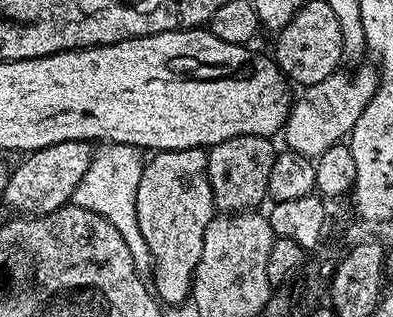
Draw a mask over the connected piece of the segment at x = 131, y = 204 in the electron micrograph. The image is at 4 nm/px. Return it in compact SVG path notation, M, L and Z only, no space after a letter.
M105 143L97 147L92 154L92 161L82 175L81 182L74 190L71 203L77 204L82 210L94 210L94 214L102 214L114 230L126 242L130 250L130 258L134 258L137 272L148 274L153 271L152 255L146 246L146 238L142 238L142 230L138 230L136 221L136 199L138 198L138 182L142 182L142 170L146 163L141 149L125 144Z

